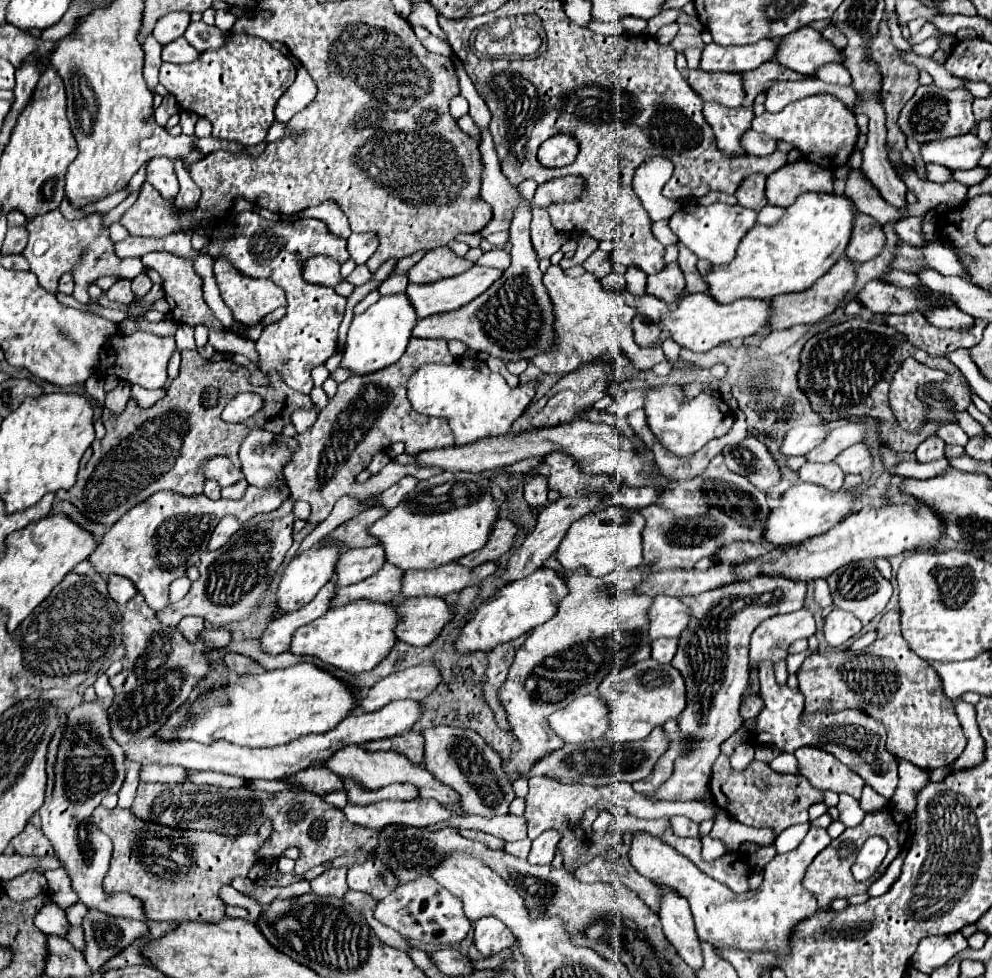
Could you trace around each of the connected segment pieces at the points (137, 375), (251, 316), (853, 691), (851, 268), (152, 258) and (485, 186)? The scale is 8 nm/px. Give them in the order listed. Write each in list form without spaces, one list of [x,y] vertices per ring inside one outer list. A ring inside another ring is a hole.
[[[135,331],[131,335],[115,335],[111,341],[103,345],[103,349],[115,347],[115,361],[121,365],[119,379],[129,381],[133,385],[141,385],[145,389],[159,389],[167,383],[167,361],[175,351],[175,339],[173,337],[159,337],[143,331]]]
[[[215,259],[215,269],[213,271],[215,271],[215,279],[217,279],[217,285],[219,285],[219,291],[221,291],[221,299],[231,309],[233,319],[243,323],[243,325],[247,325],[247,327],[261,323],[261,319],[265,315],[269,315],[273,309],[287,305],[285,303],[285,293],[275,283],[271,283],[269,279],[243,277],[241,273],[237,273],[229,265],[229,261],[223,261],[223,259]]]
[[[891,609],[883,615],[879,623],[879,635],[873,645],[863,651],[817,651],[807,657],[799,669],[799,691],[805,695],[805,711],[807,713],[841,711],[845,707],[863,709],[873,719],[881,721],[887,727],[887,751],[897,761],[909,761],[919,769],[937,769],[951,765],[965,749],[965,735],[961,723],[955,715],[953,703],[945,697],[943,687],[935,671],[915,653],[909,653],[907,641],[901,635],[901,613],[899,609]]]
[[[843,257],[811,289],[801,291],[801,293],[791,293],[791,295],[779,295],[779,297],[775,297],[771,301],[773,309],[771,309],[771,317],[769,317],[767,329],[769,331],[777,331],[777,329],[787,329],[787,327],[793,327],[793,325],[799,325],[799,323],[813,325],[813,323],[821,321],[823,317],[827,317],[829,313],[833,313],[845,301],[845,295],[853,289],[855,279],[857,279],[857,275],[855,275],[855,263],[849,261],[847,257]]]
[[[147,253],[147,255],[141,257],[141,261],[143,261],[145,267],[155,269],[165,279],[165,283],[163,283],[164,297],[171,307],[171,317],[177,323],[185,323],[185,325],[191,325],[191,327],[205,325],[209,331],[225,329],[223,323],[215,318],[211,309],[207,307],[207,303],[203,301],[203,279],[195,273],[191,259],[179,257],[179,255],[173,255],[173,253]]]
[[[485,129],[481,135],[481,159],[483,159],[481,197],[493,207],[495,217],[499,219],[513,217],[513,211],[519,205],[519,191],[511,187],[507,177],[501,173],[489,129]]]

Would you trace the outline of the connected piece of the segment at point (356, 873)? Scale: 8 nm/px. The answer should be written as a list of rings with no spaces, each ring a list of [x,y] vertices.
[[[371,859],[347,871],[347,885],[353,891],[369,893],[375,901],[381,901],[399,887],[399,879],[391,873],[391,869],[387,869],[387,865],[383,865],[383,861]]]

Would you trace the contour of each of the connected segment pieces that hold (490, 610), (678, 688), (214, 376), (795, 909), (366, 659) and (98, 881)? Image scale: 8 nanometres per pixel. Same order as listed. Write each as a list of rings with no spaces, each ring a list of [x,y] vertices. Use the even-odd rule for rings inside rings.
[[[541,567],[539,571],[531,573],[525,579],[505,585],[503,589],[499,589],[495,593],[495,597],[481,603],[481,607],[477,609],[473,619],[461,629],[459,637],[455,639],[455,649],[459,653],[475,653],[475,651],[489,653],[497,645],[513,641],[513,639],[529,633],[537,625],[549,621],[555,615],[555,609],[565,595],[567,595],[565,579],[559,579],[559,575],[553,569]]]
[[[653,659],[639,661],[625,669],[609,673],[595,691],[609,707],[609,731],[607,737],[615,743],[641,741],[657,725],[663,725],[671,717],[679,717],[685,709],[685,683],[683,677],[671,665],[659,665]]]
[[[181,351],[179,377],[169,385],[167,395],[151,409],[139,409],[129,401],[119,417],[111,417],[109,411],[105,411],[105,437],[93,443],[93,457],[85,469],[79,469],[77,483],[69,491],[55,493],[55,497],[73,503],[89,521],[109,527],[139,505],[139,501],[159,491],[199,495],[203,489],[203,477],[199,477],[203,461],[225,455],[239,467],[239,445],[253,427],[267,427],[277,433],[291,423],[295,409],[315,407],[307,395],[287,389],[277,373],[273,373],[273,387],[253,387],[247,379],[249,371],[231,359],[207,363],[197,351]],[[243,391],[259,393],[263,397],[263,411],[237,425],[221,421],[223,407]]]
[[[811,827],[801,841],[801,845],[785,855],[775,857],[765,867],[763,883],[755,891],[735,893],[729,887],[705,877],[705,873],[691,863],[685,855],[679,855],[673,847],[661,843],[657,837],[649,833],[635,833],[629,859],[631,865],[647,879],[657,881],[665,887],[671,887],[681,897],[685,897],[691,905],[697,935],[701,941],[709,941],[713,945],[739,947],[743,951],[779,951],[779,955],[789,953],[789,935],[793,927],[817,911],[817,899],[803,887],[803,877],[811,861],[817,853],[823,851],[831,843],[827,829]]]
[[[353,601],[337,609],[329,609],[319,619],[309,625],[299,627],[293,633],[289,651],[301,657],[317,657],[327,665],[333,665],[351,675],[371,671],[381,659],[385,659],[395,645],[395,627],[397,615],[393,603],[375,603],[375,601]]]
[[[83,701],[65,713],[65,729],[61,733],[61,743],[55,761],[55,787],[51,801],[41,809],[41,829],[55,847],[55,857],[65,863],[65,871],[73,881],[73,889],[87,907],[95,907],[107,915],[131,917],[147,923],[143,915],[143,905],[139,899],[117,893],[105,897],[103,877],[109,869],[111,859],[111,839],[95,829],[91,813],[101,805],[101,799],[109,793],[117,793],[125,781],[125,751],[111,737],[111,725],[107,721],[107,707],[99,701]]]

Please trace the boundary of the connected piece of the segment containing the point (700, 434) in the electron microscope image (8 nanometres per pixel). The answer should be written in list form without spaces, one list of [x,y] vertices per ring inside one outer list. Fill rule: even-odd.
[[[669,383],[649,389],[645,393],[643,411],[647,417],[647,425],[659,439],[659,443],[679,457],[697,453],[707,441],[723,437],[735,421],[735,411],[721,397],[701,393],[693,399],[687,399],[681,385],[669,385]]]

